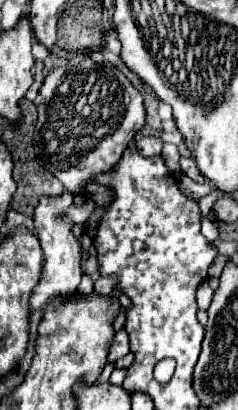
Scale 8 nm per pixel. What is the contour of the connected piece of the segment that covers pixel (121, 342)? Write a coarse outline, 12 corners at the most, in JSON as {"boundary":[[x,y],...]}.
{"boundary":[[117,331],[109,361],[117,361],[129,353],[127,331]]}

